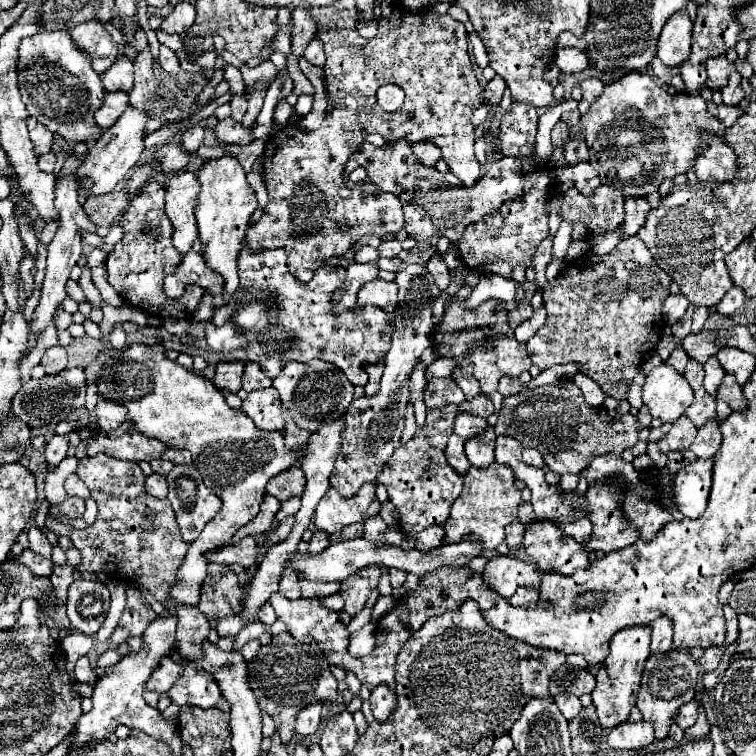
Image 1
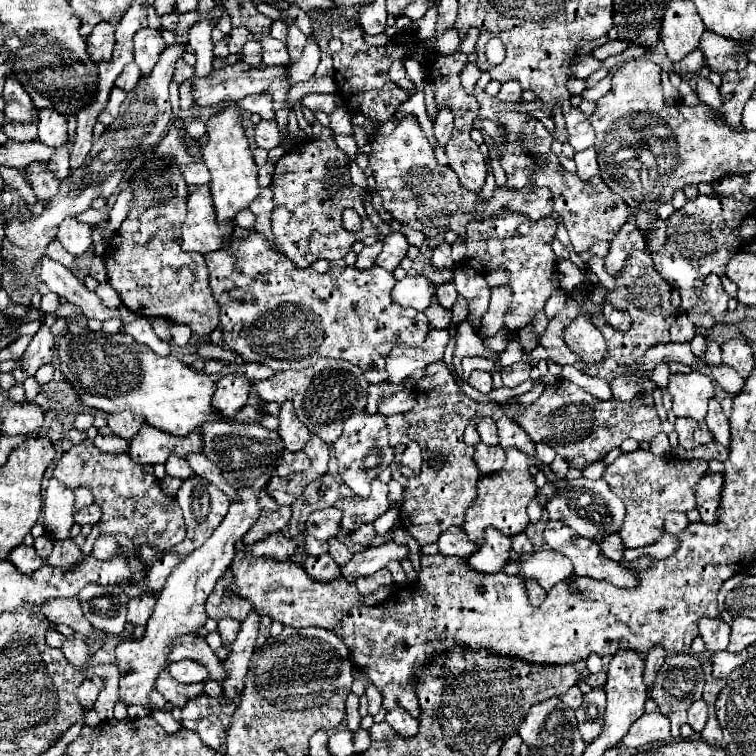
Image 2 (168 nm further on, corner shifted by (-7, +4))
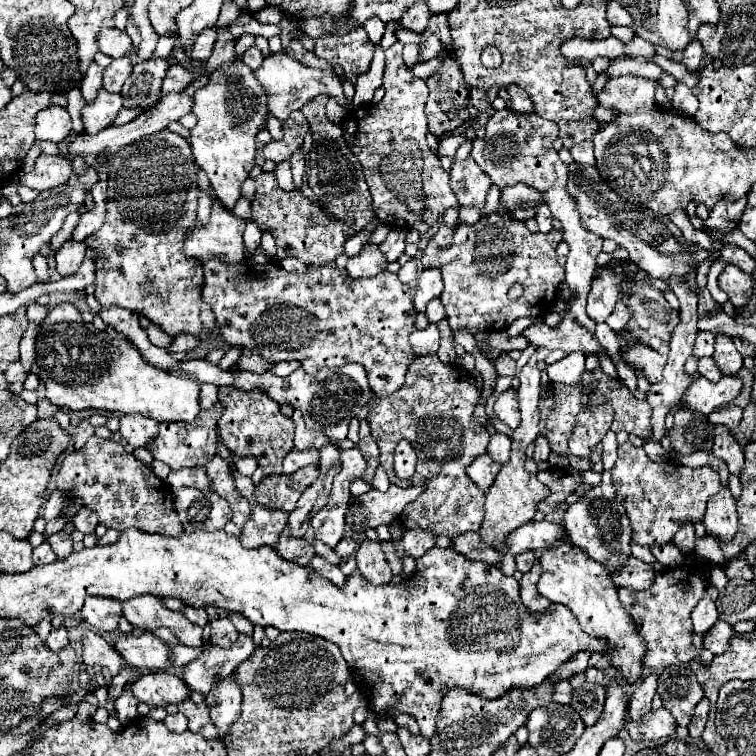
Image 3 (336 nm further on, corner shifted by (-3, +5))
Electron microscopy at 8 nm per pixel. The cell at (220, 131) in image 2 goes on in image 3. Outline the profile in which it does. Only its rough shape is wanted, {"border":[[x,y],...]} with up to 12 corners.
{"border":[[249,66],[239,82],[197,90],[195,162],[233,210],[255,166],[267,94]]}

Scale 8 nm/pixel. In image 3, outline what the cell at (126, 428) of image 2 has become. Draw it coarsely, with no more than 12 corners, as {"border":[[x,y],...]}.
{"border":[[143,414],[119,420],[119,434],[133,448],[155,436],[157,422]]}

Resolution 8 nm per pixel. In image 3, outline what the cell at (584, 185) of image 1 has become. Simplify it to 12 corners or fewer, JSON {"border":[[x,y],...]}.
{"border":[[583,140],[571,148],[577,164],[595,164],[593,140]]}

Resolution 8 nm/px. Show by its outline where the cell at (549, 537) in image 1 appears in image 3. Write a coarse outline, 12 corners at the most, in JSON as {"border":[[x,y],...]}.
{"border":[[637,558],[609,570],[615,586],[645,590],[655,568]]}

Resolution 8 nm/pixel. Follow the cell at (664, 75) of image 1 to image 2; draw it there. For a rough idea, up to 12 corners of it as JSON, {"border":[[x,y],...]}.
{"border":[[701,49],[673,65],[675,73],[699,71],[705,65]]}

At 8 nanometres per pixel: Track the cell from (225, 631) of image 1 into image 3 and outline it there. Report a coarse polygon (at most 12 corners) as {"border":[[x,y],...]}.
{"border":[[229,618],[211,620],[211,642],[231,648],[239,632]]}

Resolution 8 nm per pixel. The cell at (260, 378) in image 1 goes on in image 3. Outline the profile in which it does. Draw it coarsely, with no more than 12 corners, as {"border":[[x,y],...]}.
{"border":[[279,362],[269,372],[275,376],[287,376],[297,370],[299,362]]}

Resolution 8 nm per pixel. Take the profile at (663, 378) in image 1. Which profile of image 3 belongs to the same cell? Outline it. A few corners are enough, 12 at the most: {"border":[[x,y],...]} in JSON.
{"border":[[695,378],[681,404],[709,416],[741,392],[741,378]]}

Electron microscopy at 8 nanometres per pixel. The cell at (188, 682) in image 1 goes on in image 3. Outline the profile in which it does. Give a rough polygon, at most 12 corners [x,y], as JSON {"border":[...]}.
{"border":[[153,672],[133,684],[133,694],[149,706],[181,704],[189,686]]}

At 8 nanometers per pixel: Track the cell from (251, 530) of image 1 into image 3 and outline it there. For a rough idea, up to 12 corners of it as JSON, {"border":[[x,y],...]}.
{"border":[[255,502],[241,532],[245,548],[275,546],[287,512]]}

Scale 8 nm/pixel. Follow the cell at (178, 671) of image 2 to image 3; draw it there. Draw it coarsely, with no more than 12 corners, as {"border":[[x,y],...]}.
{"border":[[239,634],[233,648],[211,646],[185,664],[181,674],[191,690],[207,694],[215,678],[235,672],[255,650]]}

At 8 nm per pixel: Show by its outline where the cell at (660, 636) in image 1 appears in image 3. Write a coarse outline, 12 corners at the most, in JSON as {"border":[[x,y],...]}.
{"border":[[645,676],[629,700],[629,718],[651,710],[657,676]]}

